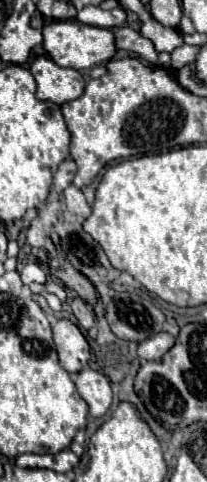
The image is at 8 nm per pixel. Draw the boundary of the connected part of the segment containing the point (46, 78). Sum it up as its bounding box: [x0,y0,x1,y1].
[31,57,85,105]

